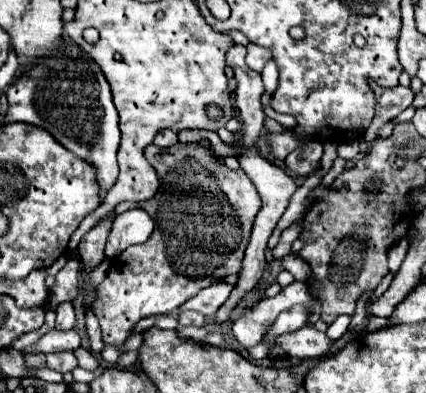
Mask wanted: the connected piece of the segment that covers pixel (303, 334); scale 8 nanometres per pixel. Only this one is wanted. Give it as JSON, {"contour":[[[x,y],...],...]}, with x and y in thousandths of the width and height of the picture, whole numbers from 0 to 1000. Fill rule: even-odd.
{"contour":[[[714,830],[695,845],[653,855],[653,875],[676,906],[718,916],[718,911],[761,906],[784,870],[775,870],[775,860],[761,845],[746,845],[737,830]]]}

